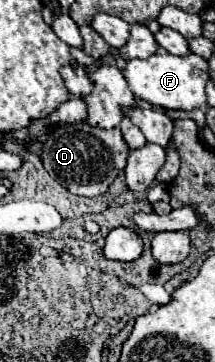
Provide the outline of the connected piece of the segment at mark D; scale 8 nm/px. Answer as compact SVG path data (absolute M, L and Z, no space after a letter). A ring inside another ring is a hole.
M73 123L55 129L41 149L41 161L45 171L73 195L95 197L109 189L113 179L127 165L129 147L121 135L121 129L87 127L87 123Z

